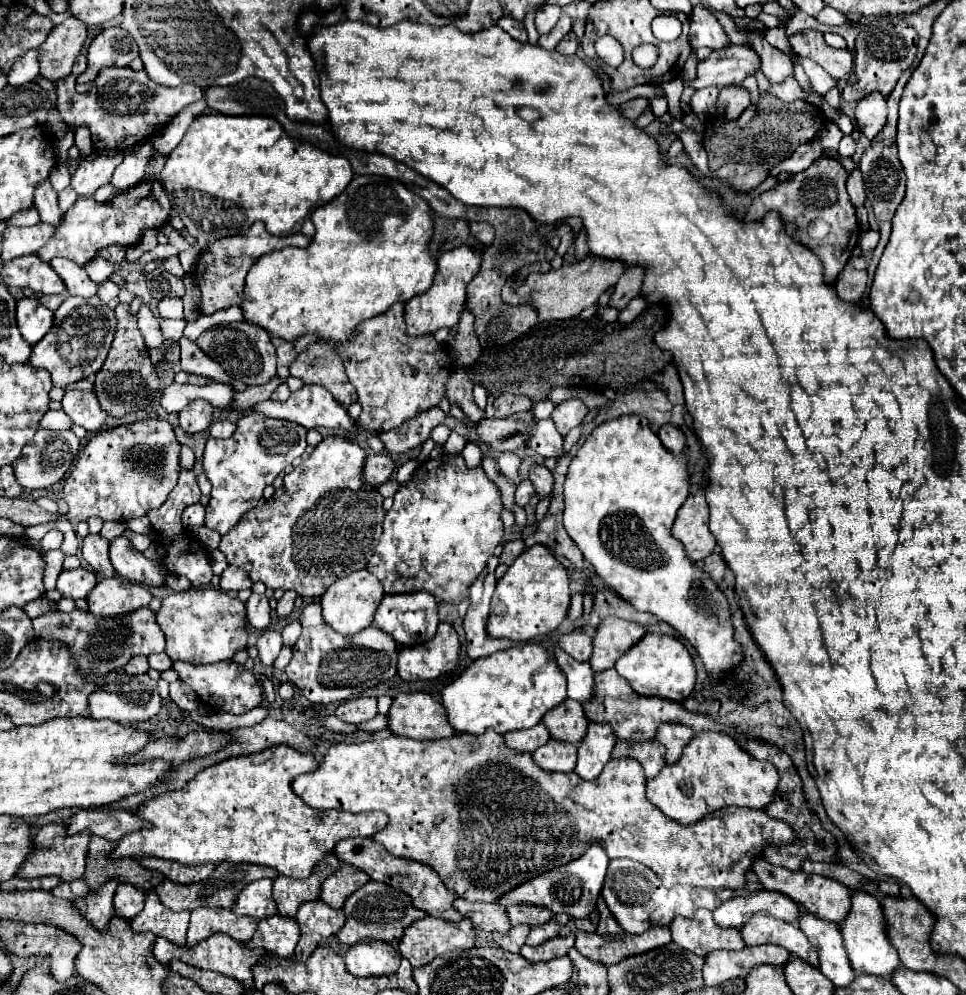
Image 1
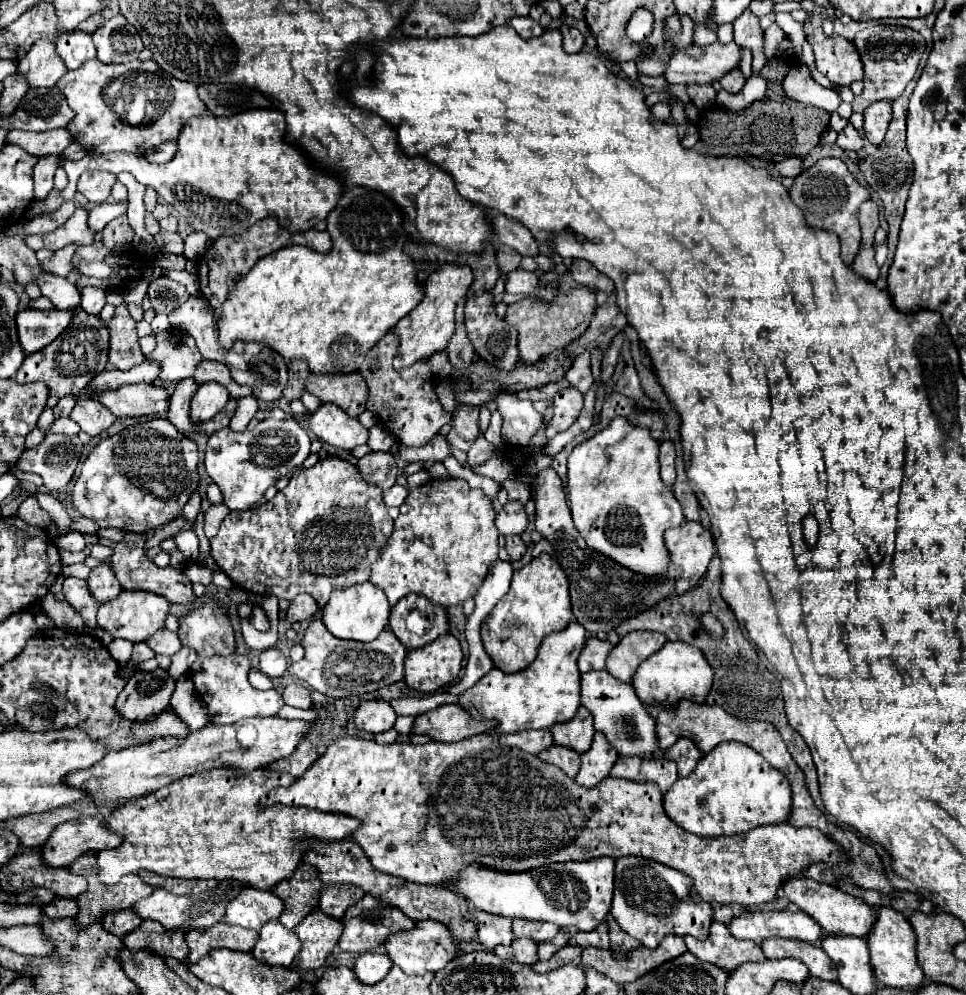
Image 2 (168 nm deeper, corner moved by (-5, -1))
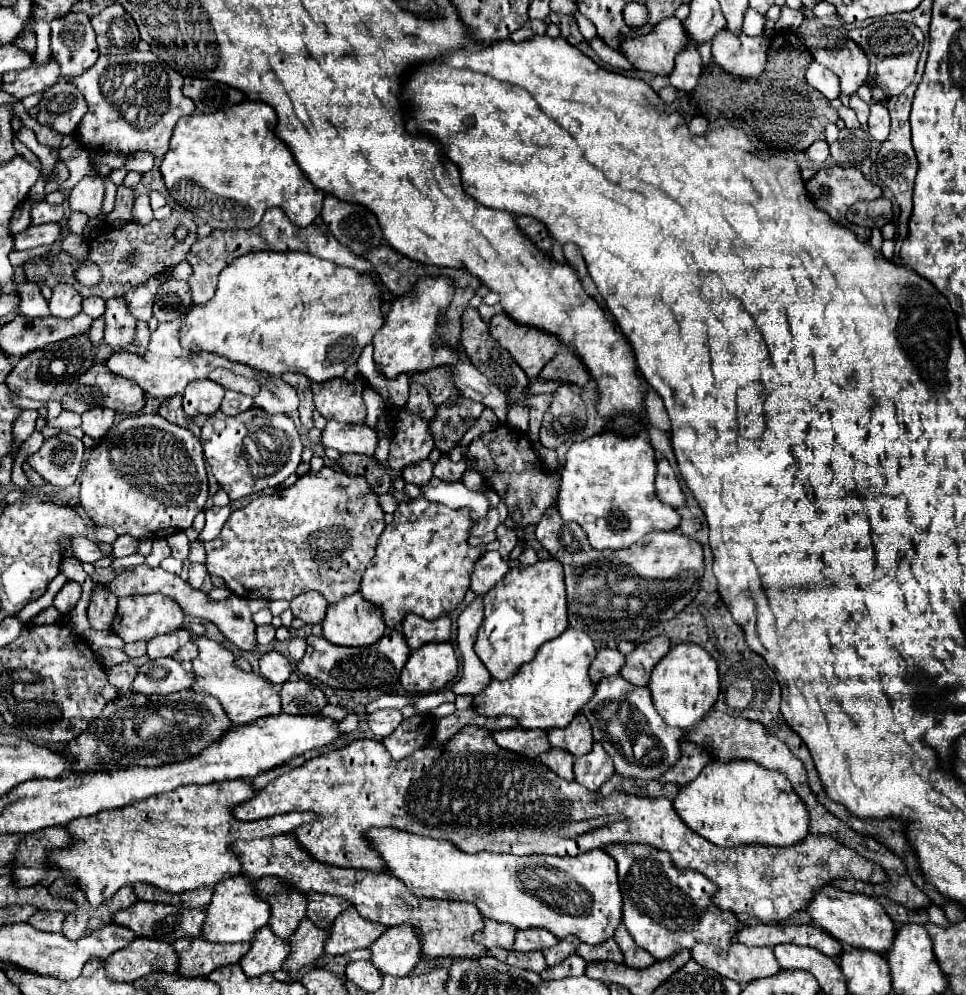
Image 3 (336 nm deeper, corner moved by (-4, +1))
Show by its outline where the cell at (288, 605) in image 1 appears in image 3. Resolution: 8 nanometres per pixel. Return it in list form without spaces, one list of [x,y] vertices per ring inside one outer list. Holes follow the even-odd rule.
[[[305,592],[291,600],[291,612],[305,624],[321,624],[327,610],[327,600],[319,592]]]

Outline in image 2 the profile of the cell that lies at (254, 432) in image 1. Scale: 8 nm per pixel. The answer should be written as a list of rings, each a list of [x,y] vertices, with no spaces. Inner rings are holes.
[[[268,408],[258,410],[242,434],[236,434],[230,428],[222,428],[208,438],[206,472],[212,482],[220,486],[224,504],[230,510],[250,510],[262,500],[266,488],[274,486],[282,476],[302,466],[308,454],[310,438],[306,430],[292,418],[292,414],[280,408]]]

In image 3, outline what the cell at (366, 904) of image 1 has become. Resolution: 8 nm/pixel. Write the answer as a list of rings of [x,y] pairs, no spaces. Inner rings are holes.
[[[349,906],[345,912],[339,914],[337,922],[333,922],[329,930],[329,938],[325,942],[327,954],[347,954],[351,950],[367,948],[369,942],[375,942],[387,926],[377,926],[377,922],[361,920],[357,910]]]

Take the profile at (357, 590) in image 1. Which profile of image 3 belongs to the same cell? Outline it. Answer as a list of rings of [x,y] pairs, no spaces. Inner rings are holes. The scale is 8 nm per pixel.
[[[359,594],[331,604],[323,620],[323,636],[337,646],[369,646],[385,634],[381,614],[361,602]]]

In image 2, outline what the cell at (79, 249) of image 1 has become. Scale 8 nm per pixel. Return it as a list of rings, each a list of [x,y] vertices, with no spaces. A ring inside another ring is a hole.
[[[76,208],[76,212],[54,232],[50,232],[50,236],[30,236],[30,240],[26,240],[26,244],[32,250],[62,250],[70,244],[76,246],[88,246],[94,242],[96,234],[90,230],[88,222],[86,222],[88,210],[86,208]]]

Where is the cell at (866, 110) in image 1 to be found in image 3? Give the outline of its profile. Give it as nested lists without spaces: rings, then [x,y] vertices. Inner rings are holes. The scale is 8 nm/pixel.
[[[881,102],[871,104],[871,116],[869,116],[869,134],[877,140],[883,142],[889,134],[889,112]]]

